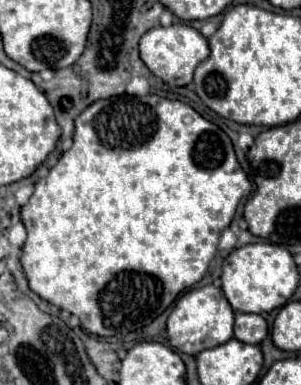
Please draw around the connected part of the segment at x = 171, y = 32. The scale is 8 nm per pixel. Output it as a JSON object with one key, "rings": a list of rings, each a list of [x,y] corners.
{"rings":[[[179,23],[171,25],[171,27],[155,27],[155,29],[147,31],[141,37],[139,51],[141,51],[143,63],[149,67],[149,71],[155,77],[161,77],[171,87],[189,85],[193,81],[195,67],[209,57],[207,39],[197,29],[193,29],[189,25],[179,25]]]}

